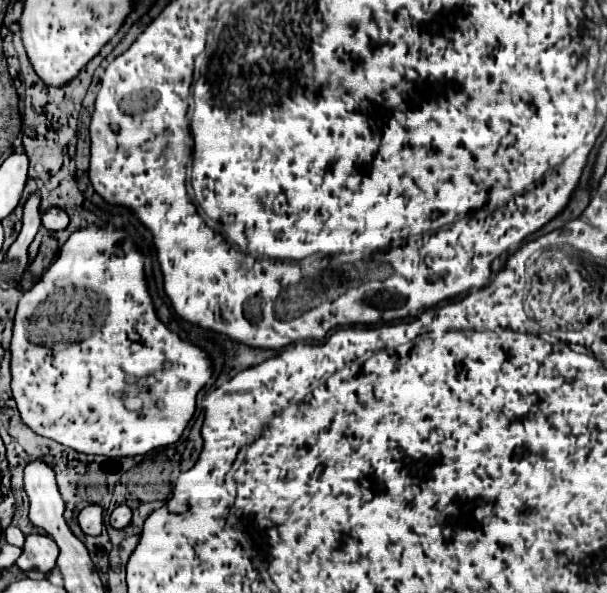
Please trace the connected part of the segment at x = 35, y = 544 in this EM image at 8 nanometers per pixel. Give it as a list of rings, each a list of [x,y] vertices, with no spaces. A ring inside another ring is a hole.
[[[29,534],[23,544],[23,554],[17,560],[17,566],[27,570],[39,570],[39,572],[51,572],[55,568],[59,556],[57,544],[45,536],[45,534]]]

